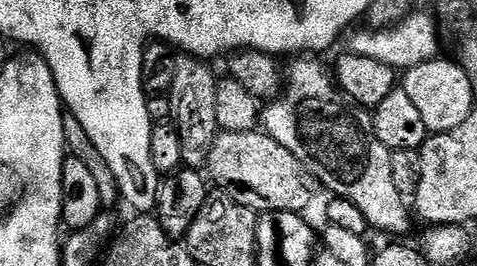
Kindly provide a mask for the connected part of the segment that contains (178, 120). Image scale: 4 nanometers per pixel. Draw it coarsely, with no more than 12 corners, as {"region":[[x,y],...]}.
{"region":[[180,57],[169,91],[183,166],[203,168],[221,132],[217,74]]}

